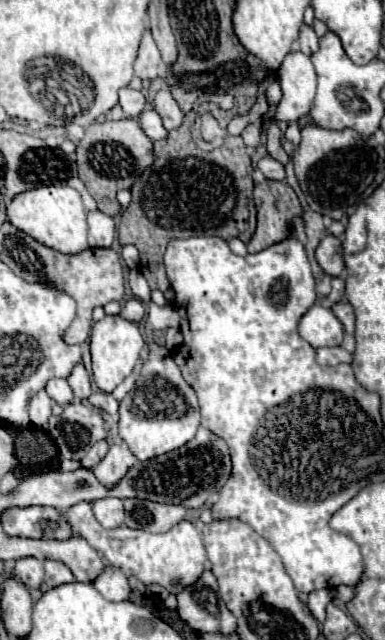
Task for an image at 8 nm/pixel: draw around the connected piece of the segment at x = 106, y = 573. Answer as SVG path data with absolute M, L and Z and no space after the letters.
M106 566L102 570L102 574L94 580L94 588L112 602L120 602L120 600L128 600L130 594L130 586L126 576L122 574L122 570L114 568L114 566Z

